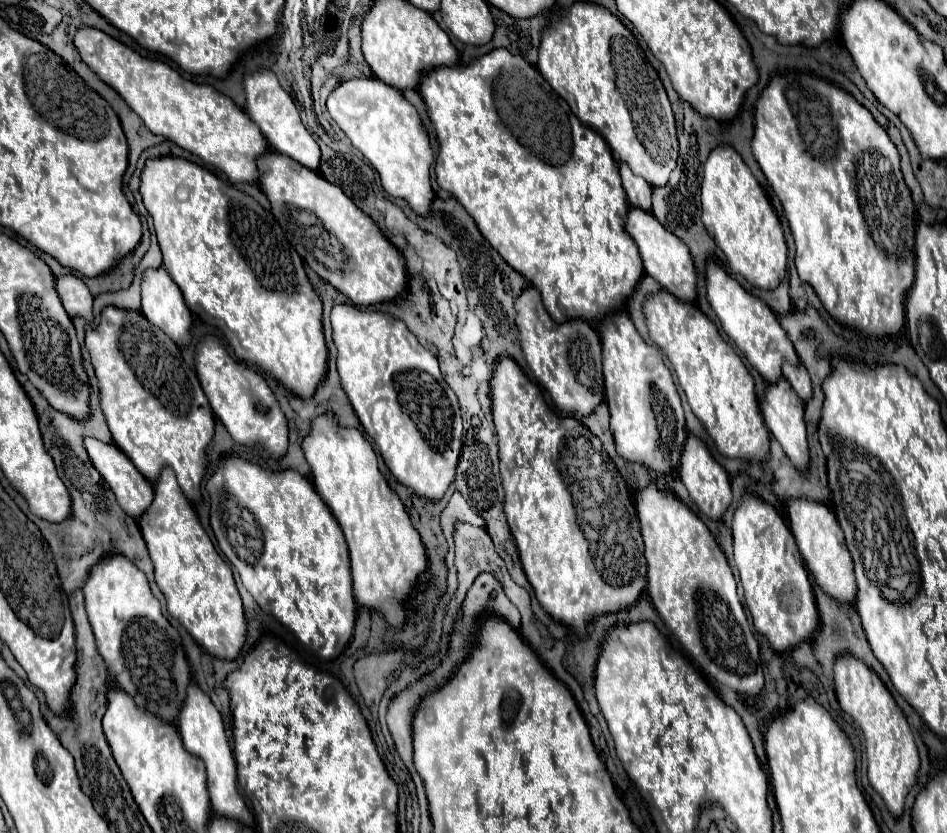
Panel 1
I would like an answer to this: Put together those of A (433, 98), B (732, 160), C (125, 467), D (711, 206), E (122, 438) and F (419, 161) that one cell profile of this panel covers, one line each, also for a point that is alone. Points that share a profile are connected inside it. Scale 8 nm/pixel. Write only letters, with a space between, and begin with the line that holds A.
A
B D
C
E
F

